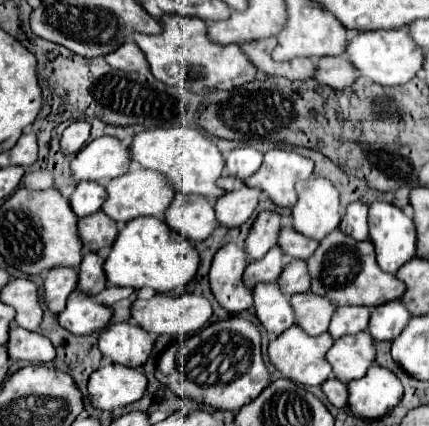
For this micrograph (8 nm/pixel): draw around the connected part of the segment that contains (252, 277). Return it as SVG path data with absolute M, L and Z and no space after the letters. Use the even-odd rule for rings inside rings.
M272 247L264 259L258 259L258 261L252 261L248 267L246 267L246 273L242 275L242 281L248 289L252 289L254 285L258 283L270 283L270 281L276 281L284 269L284 263L286 263L286 257L282 253L280 247Z

